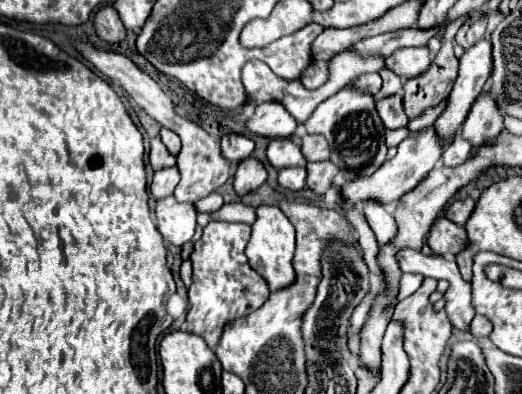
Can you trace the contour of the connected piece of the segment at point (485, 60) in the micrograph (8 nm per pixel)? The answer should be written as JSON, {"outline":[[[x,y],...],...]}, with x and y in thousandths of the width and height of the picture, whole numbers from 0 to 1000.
{"outline":[[[925,99],[925,104],[910,109],[898,129],[887,135],[883,165],[879,165],[879,195],[875,195],[875,206],[872,206],[872,216],[868,216],[868,231],[864,231],[864,241],[860,241],[860,251],[856,251],[856,266],[852,266],[849,287],[837,297],[837,307],[830,312],[833,338],[841,343],[841,353],[845,353],[852,368],[868,363],[868,353],[872,353],[875,332],[883,327],[883,317],[887,317],[887,307],[891,307],[891,292],[898,287],[906,256],[910,256],[910,251],[921,241],[921,231],[929,226],[933,201],[937,201],[937,190],[941,190],[941,170],[944,170],[944,155],[941,155],[941,109],[937,109],[937,99]]]}

